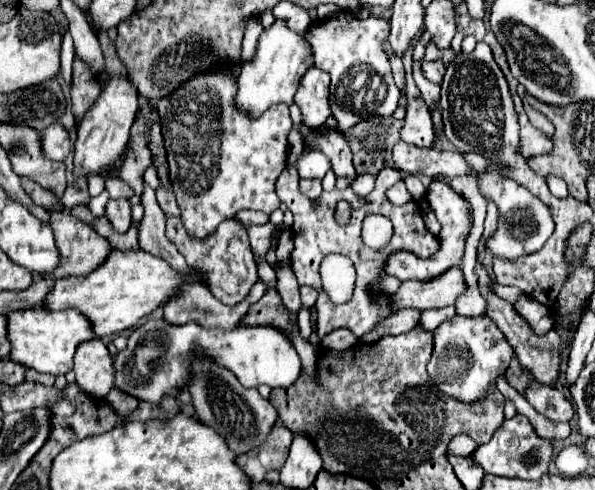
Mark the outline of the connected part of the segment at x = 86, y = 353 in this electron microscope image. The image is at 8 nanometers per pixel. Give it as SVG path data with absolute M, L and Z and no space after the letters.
M102 340L78 346L74 356L76 382L92 396L104 398L114 388L114 360Z

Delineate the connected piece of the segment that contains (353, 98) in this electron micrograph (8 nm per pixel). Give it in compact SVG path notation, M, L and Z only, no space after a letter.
M346 10L330 16L330 18L322 20L322 22L314 22L306 30L304 38L312 46L314 64L318 68L326 70L332 76L332 82L330 82L330 106L332 106L332 116L338 120L340 130L346 130L346 128L354 126L356 122L360 122L360 118L368 118L368 116L374 116L374 114L388 116L388 114L392 114L396 110L398 100L400 100L400 90L394 84L388 58L386 58L386 54L382 50L382 40L388 38L388 34L390 34L388 20L380 20L380 18L374 18L374 16L370 16L366 20L360 20L352 12L346 12Z

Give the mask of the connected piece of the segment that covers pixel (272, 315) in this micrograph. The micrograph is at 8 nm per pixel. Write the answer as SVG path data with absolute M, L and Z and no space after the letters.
M266 290L266 294L250 306L248 314L242 320L244 324L256 326L256 324L270 324L276 326L280 330L284 330L286 334L290 334L292 322L296 322L296 316L290 316L286 306L282 304L282 298L276 290Z

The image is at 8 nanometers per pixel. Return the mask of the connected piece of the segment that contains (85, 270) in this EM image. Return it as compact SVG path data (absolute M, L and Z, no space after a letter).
M52 212L50 226L62 258L60 266L50 274L54 278L90 274L114 250L106 238L98 236L90 226L82 224L74 216Z

